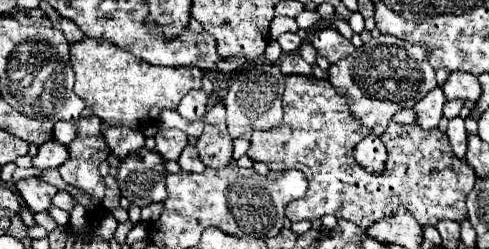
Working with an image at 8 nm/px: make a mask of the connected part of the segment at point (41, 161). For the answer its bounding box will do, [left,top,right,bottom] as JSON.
[34,139,68,169]

